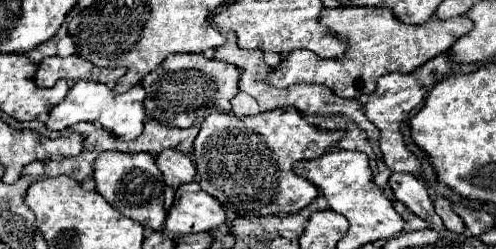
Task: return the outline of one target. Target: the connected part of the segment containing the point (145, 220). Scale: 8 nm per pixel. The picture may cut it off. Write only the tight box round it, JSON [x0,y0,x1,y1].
[95,151,165,231]

